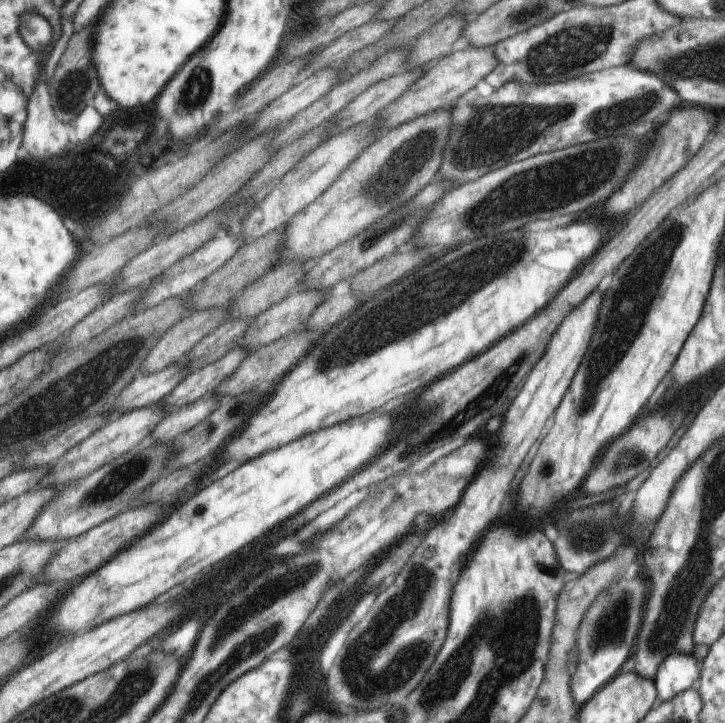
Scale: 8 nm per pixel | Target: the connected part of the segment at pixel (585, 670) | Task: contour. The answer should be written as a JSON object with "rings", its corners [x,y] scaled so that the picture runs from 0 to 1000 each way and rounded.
{"rings":[[[876,794],[870,799],[854,801],[840,808],[808,841],[797,863],[792,888],[794,918],[785,945],[786,961],[796,974],[806,975],[832,952],[832,946],[837,947],[868,907],[876,877],[884,870],[884,844],[890,824],[892,802]]]}

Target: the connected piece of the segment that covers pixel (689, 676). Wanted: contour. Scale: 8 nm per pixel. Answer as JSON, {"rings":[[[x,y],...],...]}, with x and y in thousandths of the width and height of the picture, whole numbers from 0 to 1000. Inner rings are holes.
{"rings":[[[945,903],[921,905],[910,916],[899,942],[905,952],[905,964],[912,970],[928,965],[935,957],[953,953],[953,946],[961,941],[964,924],[960,910]]]}

